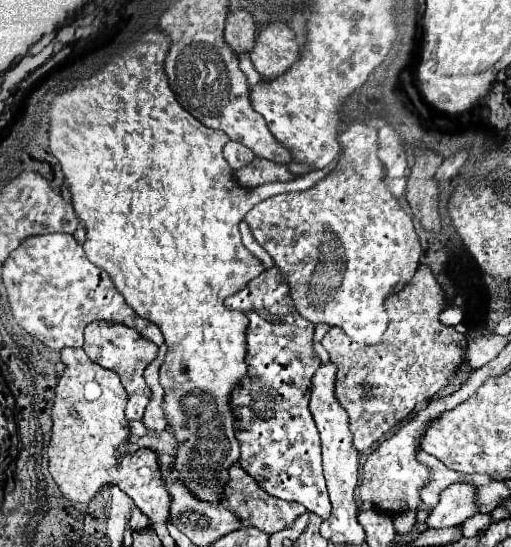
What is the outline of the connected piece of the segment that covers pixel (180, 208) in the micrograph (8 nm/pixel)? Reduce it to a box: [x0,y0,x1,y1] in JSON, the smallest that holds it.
[50,28,332,502]

